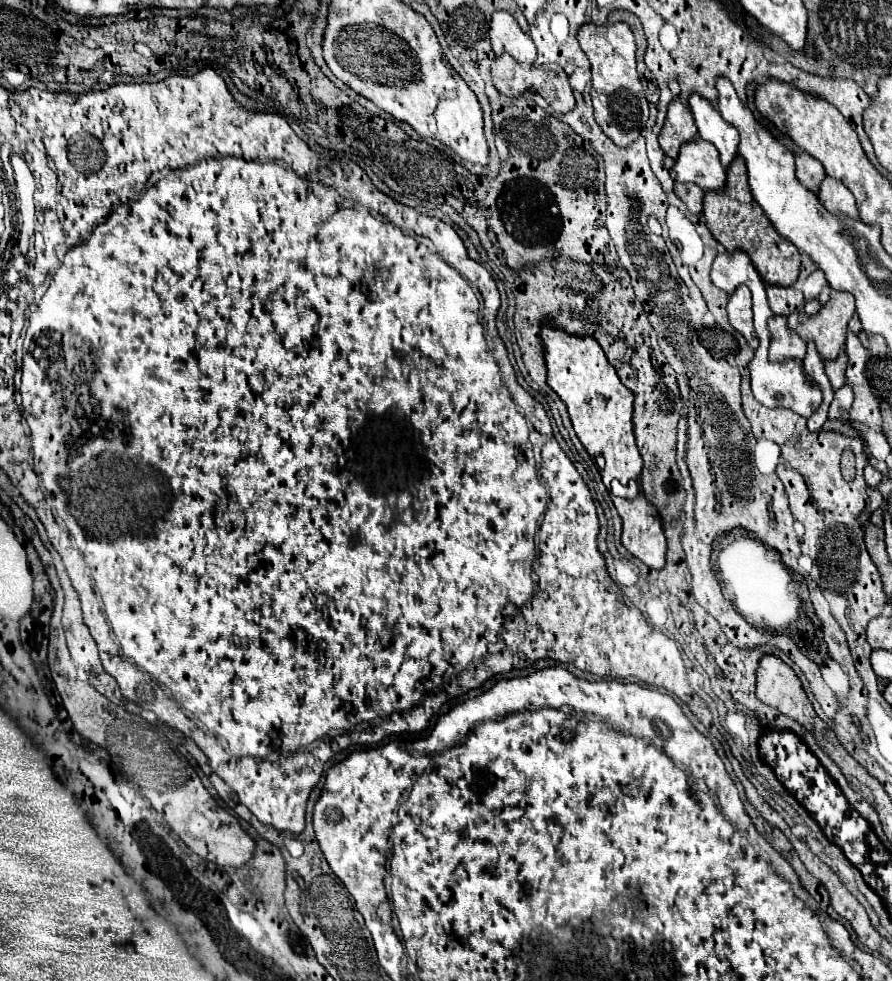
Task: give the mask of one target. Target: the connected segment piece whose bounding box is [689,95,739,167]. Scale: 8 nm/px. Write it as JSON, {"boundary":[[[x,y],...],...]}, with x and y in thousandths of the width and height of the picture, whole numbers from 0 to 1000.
{"boundary":[[[775,97],[772,109],[779,117],[784,140],[799,146],[804,150],[804,154],[808,156],[808,166],[813,170],[817,170],[817,166],[826,158],[828,136],[817,125],[813,125],[813,121],[804,113],[804,109],[797,103],[793,103],[790,99]]]}

